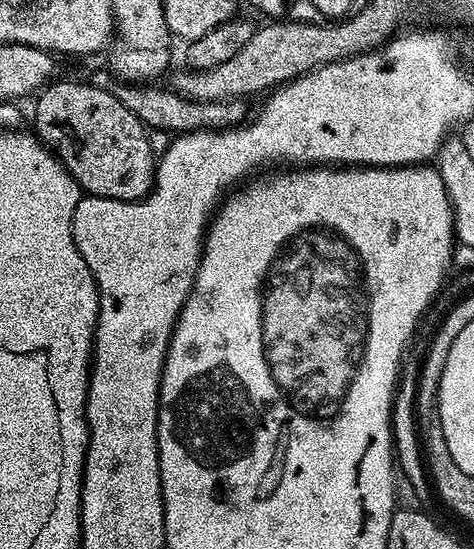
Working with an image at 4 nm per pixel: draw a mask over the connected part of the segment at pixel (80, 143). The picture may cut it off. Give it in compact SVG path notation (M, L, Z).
M54 80L36 95L33 106L33 126L38 140L67 168L86 195L134 202L153 191L155 155L148 143L149 130L137 116L128 111L112 90L95 88L87 80L60 82Z

